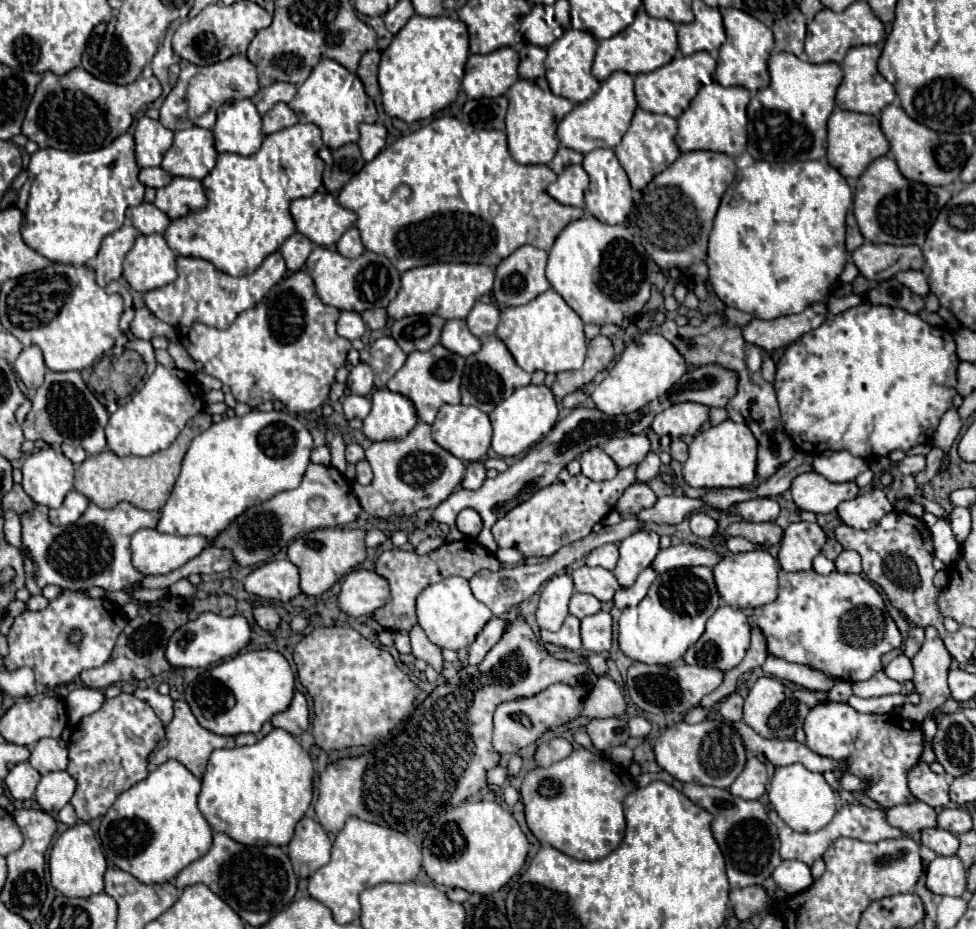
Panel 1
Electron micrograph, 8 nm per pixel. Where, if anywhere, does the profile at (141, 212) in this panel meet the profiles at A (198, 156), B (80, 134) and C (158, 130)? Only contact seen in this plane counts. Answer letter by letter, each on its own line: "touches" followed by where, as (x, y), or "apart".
A: apart
B: apart
C: apart

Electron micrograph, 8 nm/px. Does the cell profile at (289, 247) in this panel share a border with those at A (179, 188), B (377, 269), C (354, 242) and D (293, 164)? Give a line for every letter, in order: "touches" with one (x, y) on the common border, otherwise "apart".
A: apart
B: touches (307, 257)
C: apart
D: touches (285, 240)

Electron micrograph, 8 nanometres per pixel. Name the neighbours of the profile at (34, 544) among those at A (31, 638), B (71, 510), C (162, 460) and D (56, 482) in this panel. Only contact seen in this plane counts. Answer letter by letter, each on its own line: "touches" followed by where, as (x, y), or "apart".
A: touches (73, 591)
B: touches (66, 524)
C: touches (124, 501)
D: touches (42, 504)

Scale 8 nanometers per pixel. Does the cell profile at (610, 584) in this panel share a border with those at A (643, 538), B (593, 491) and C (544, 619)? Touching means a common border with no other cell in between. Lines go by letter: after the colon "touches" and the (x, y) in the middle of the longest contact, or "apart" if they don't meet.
A: touches (615, 578)
B: apart
C: touches (572, 581)

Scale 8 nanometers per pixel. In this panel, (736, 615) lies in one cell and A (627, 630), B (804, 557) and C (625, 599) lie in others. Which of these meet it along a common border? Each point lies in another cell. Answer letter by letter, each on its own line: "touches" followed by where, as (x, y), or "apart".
A: touches (703, 632)
B: apart
C: apart

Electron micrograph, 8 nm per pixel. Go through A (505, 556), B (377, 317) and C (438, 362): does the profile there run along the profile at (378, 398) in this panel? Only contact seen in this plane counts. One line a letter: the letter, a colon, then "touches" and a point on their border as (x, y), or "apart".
A: apart
B: apart
C: touches (408, 399)

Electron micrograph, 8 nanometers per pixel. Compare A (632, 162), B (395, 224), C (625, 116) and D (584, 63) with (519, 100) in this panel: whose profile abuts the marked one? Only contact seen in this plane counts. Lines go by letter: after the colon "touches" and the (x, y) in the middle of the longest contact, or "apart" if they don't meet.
A: apart
B: touches (514, 158)
C: touches (558, 126)
D: touches (556, 94)

